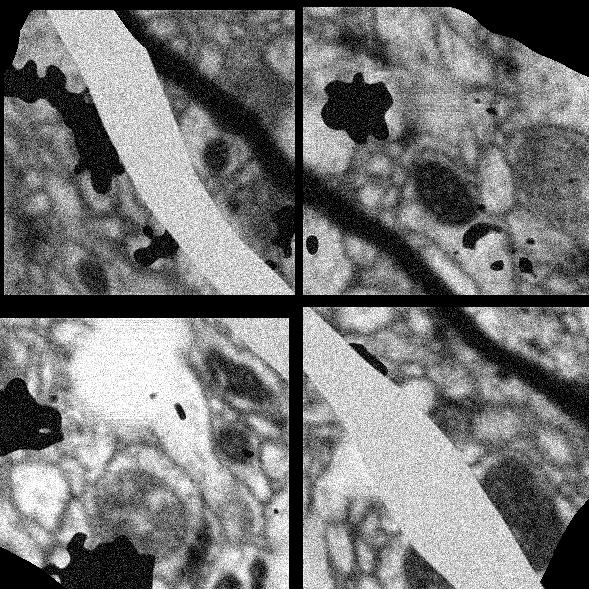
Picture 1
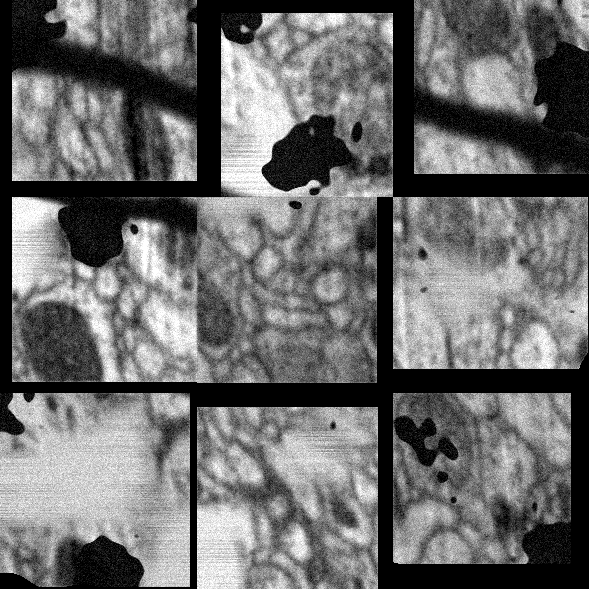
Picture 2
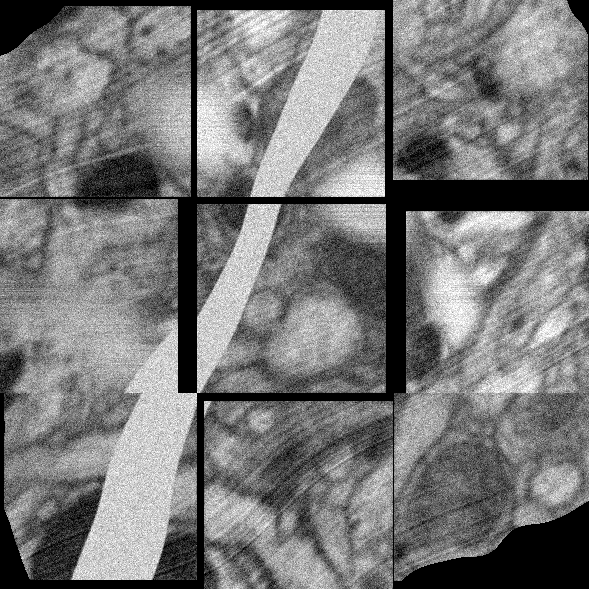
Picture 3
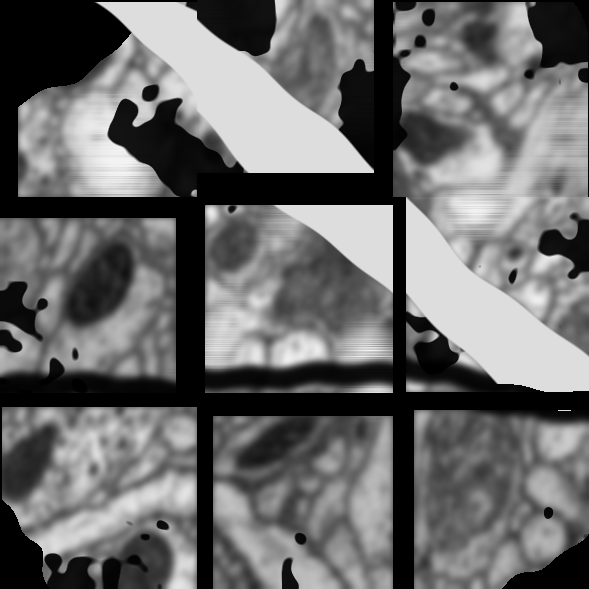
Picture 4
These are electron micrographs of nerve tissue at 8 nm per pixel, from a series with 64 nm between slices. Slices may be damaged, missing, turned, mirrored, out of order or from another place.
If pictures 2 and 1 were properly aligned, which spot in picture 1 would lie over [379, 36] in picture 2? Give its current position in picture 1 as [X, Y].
[86, 512]

